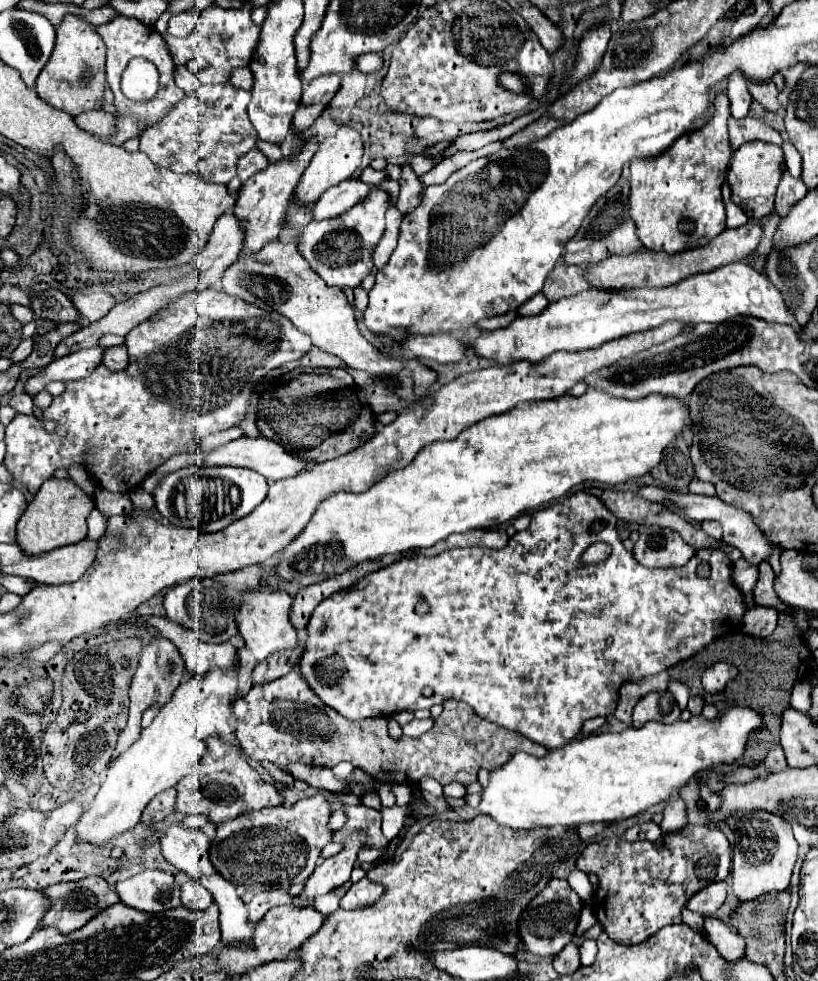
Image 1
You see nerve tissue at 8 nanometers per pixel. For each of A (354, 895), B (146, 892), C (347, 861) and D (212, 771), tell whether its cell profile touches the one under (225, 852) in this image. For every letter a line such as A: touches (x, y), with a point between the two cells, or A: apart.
A: apart
B: apart
C: touches (311, 872)
D: touches (249, 811)

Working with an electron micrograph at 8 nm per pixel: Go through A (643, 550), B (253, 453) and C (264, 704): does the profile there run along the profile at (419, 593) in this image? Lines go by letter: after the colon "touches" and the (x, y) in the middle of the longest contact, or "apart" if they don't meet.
A: touches (660, 567)
B: apart
C: touches (496, 723)

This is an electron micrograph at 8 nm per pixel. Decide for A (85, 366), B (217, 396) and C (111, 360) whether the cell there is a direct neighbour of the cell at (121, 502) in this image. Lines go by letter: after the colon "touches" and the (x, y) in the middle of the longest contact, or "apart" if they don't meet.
A: apart
B: touches (112, 491)
C: apart

